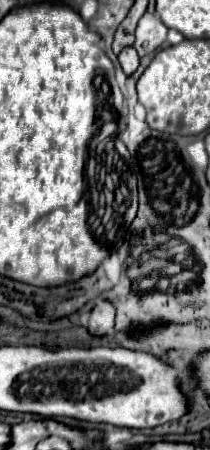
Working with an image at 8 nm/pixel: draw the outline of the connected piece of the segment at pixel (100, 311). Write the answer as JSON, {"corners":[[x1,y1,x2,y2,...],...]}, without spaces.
{"corners":[[106,300,96,302,96,306,90,312,90,324,88,324,90,334,96,336,104,336,104,334,112,334,114,330,114,306]]}

